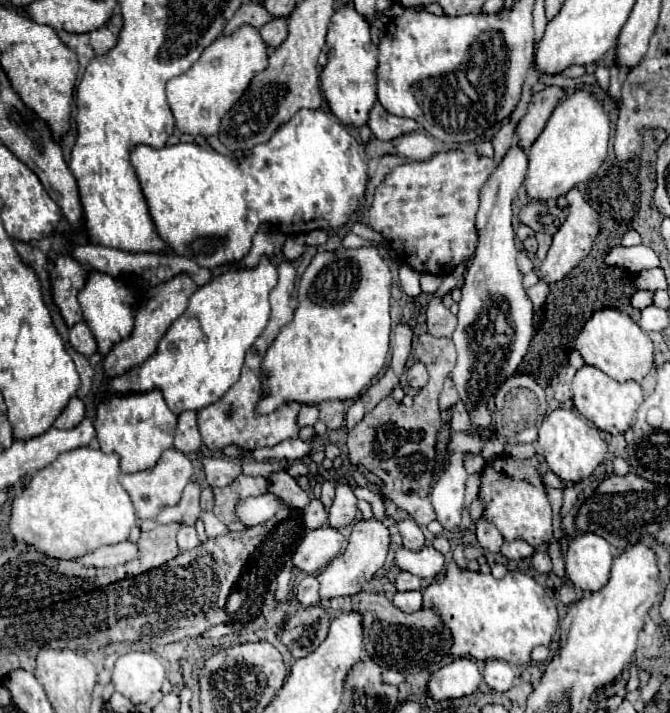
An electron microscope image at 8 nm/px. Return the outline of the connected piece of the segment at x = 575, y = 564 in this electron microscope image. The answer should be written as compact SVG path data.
M597 533L577 535L565 553L567 577L585 593L599 591L599 587L607 583L611 563L611 545Z

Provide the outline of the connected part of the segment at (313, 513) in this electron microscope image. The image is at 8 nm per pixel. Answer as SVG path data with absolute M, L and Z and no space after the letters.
M313 497L311 503L303 509L303 517L305 517L305 527L307 529L319 529L327 523L327 509L323 507L321 499Z

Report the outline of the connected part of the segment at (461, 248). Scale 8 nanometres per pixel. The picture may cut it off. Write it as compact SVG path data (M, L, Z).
M443 151L433 155L427 161L413 161L403 163L389 171L385 181L377 187L373 205L369 209L369 225L381 233L391 249L397 253L399 261L405 263L417 271L417 273L431 273L431 275L447 275L451 273L459 263L469 259L475 253L475 215L479 209L479 187L489 179L491 171L495 169L495 161L489 157L481 157L475 151Z

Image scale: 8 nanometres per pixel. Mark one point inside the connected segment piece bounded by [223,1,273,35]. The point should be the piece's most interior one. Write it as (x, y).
(254, 13)

